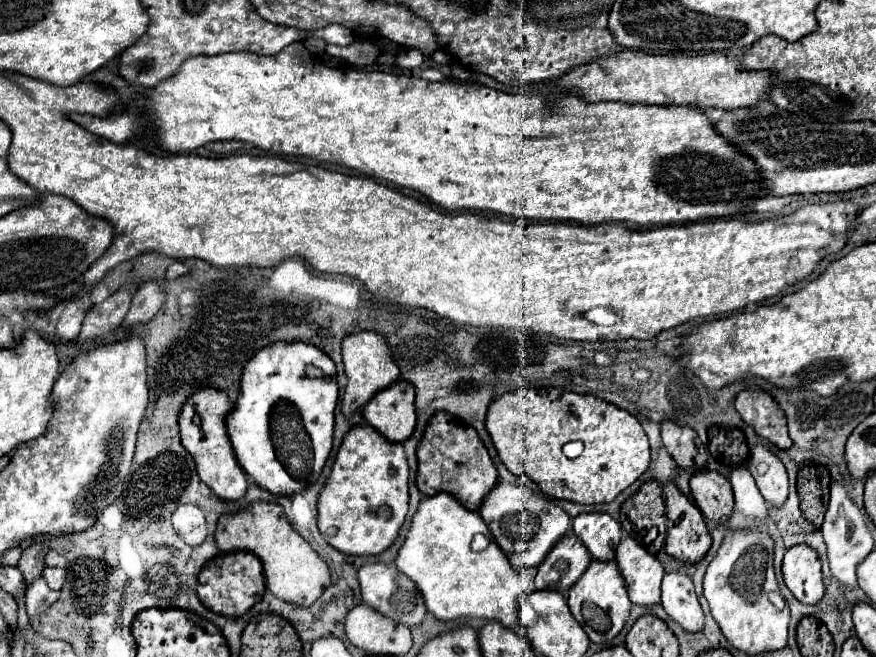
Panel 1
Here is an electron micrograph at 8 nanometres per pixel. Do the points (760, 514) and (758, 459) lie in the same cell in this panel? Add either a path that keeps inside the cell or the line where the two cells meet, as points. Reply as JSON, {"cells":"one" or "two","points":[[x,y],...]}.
{"cells":"two","points":[[746,464],[749,472],[755,478],[759,492],[761,492],[770,507]]}

